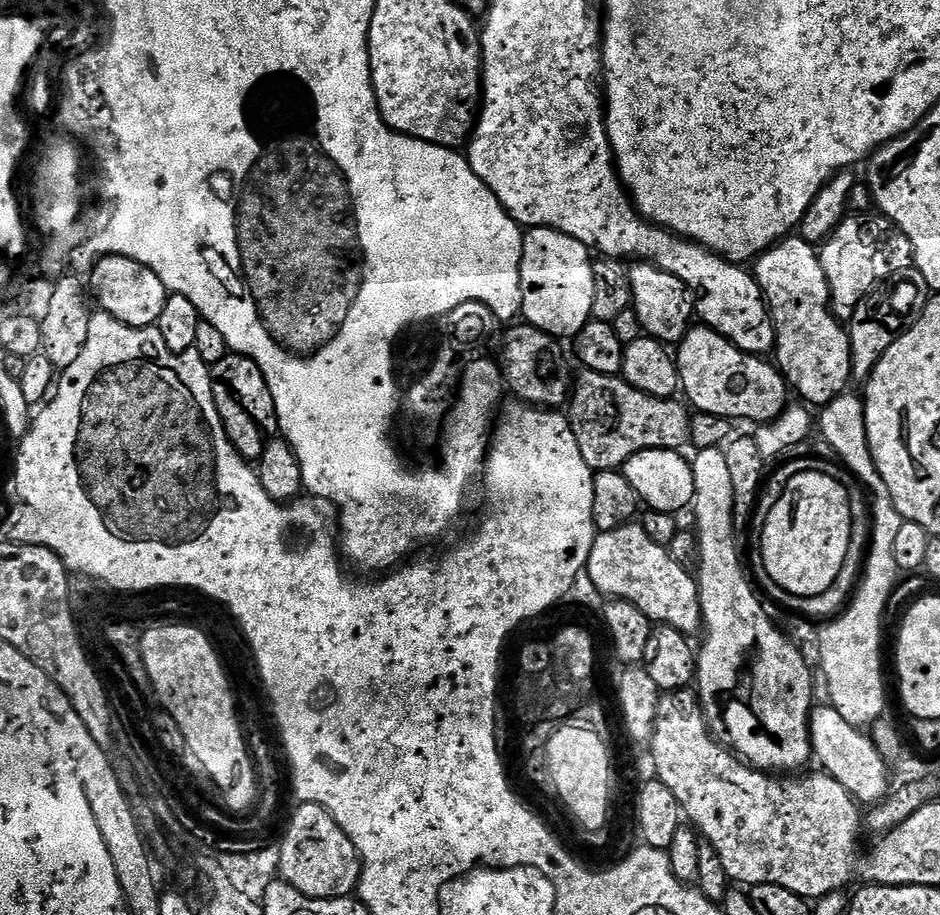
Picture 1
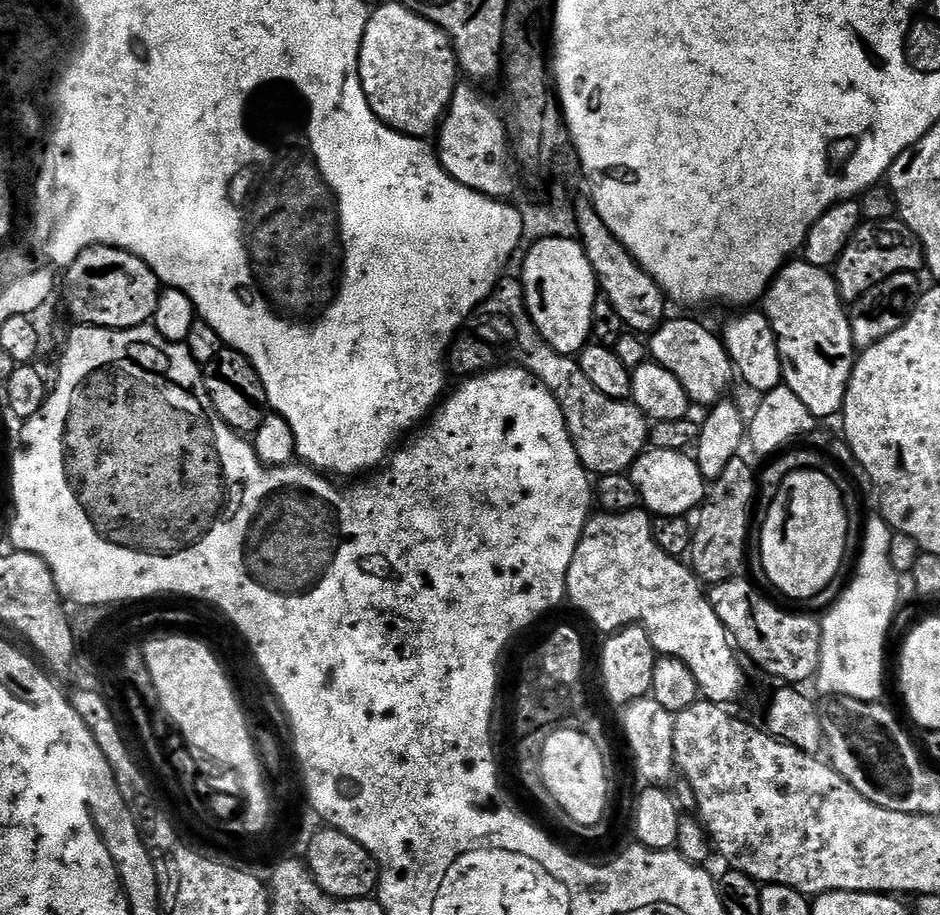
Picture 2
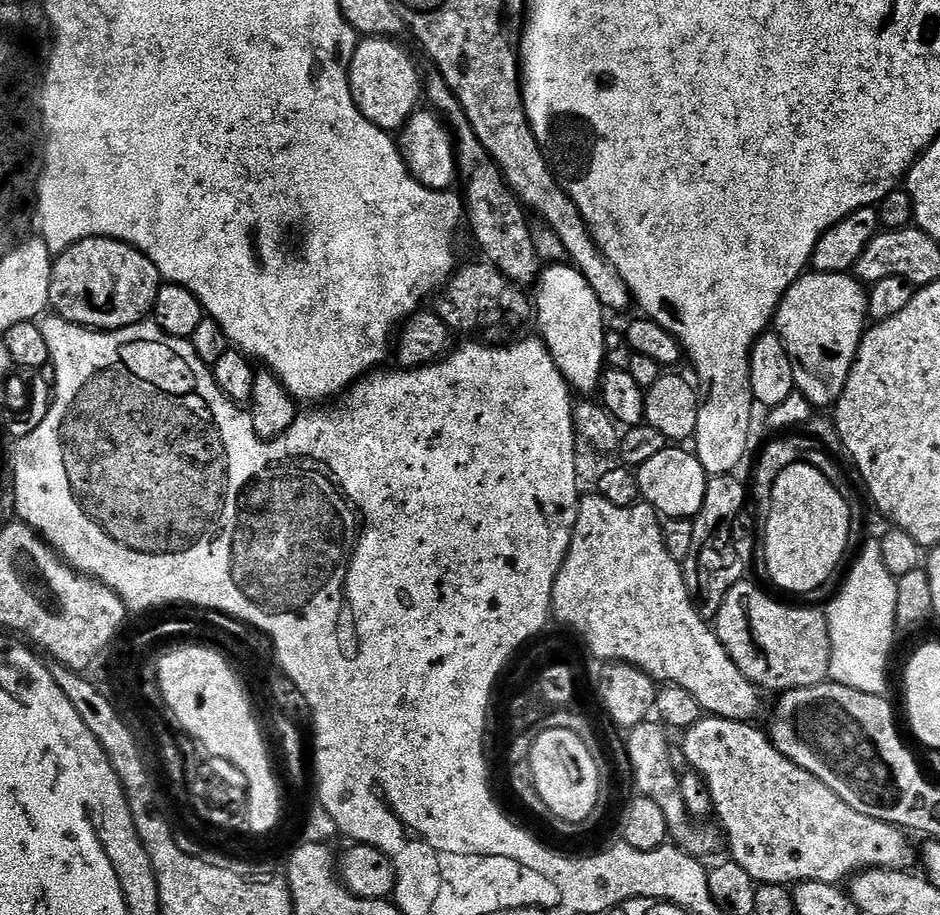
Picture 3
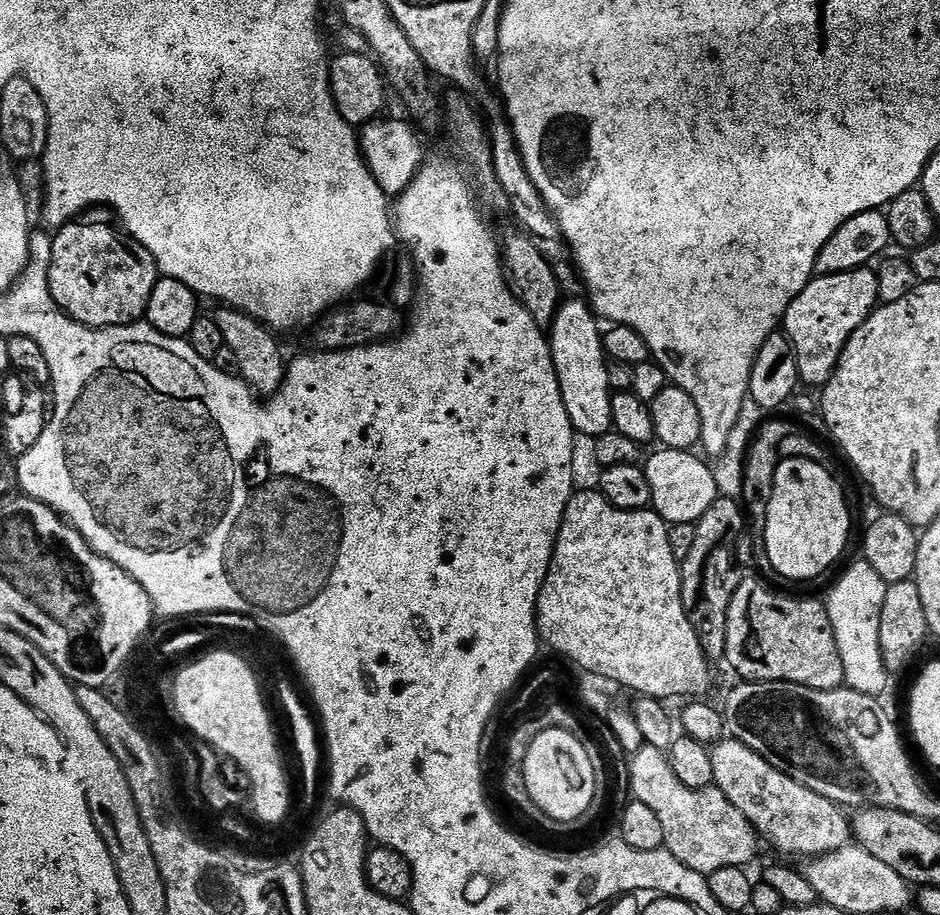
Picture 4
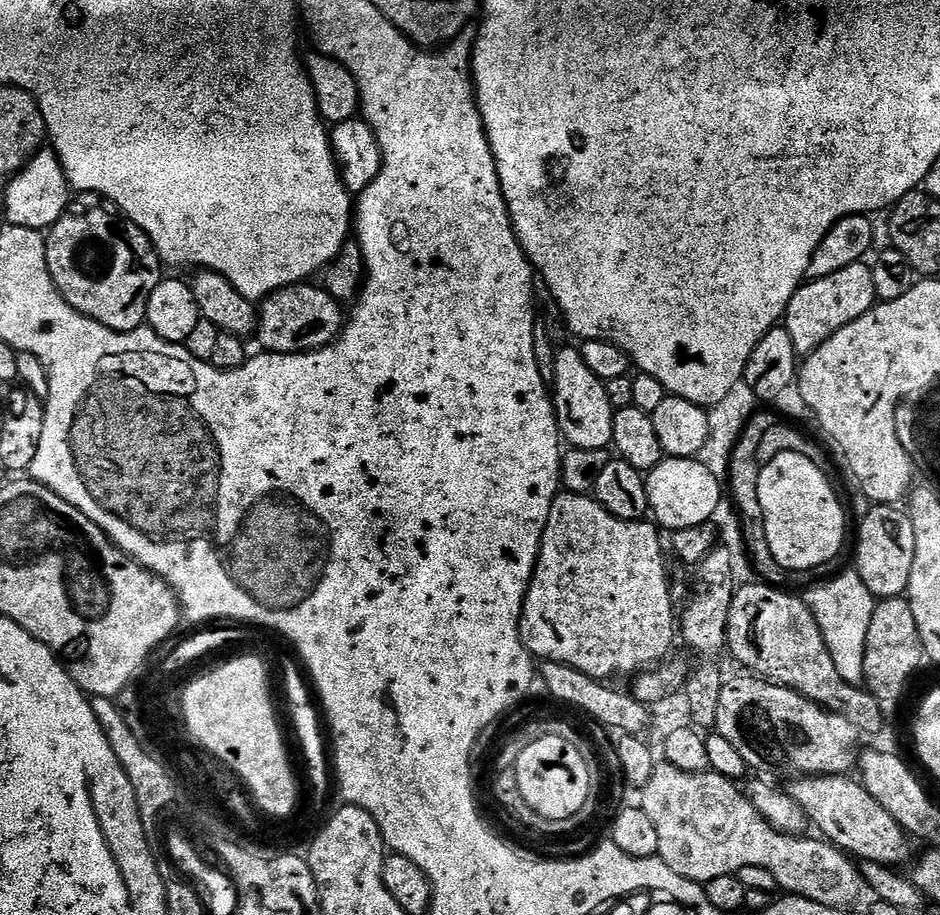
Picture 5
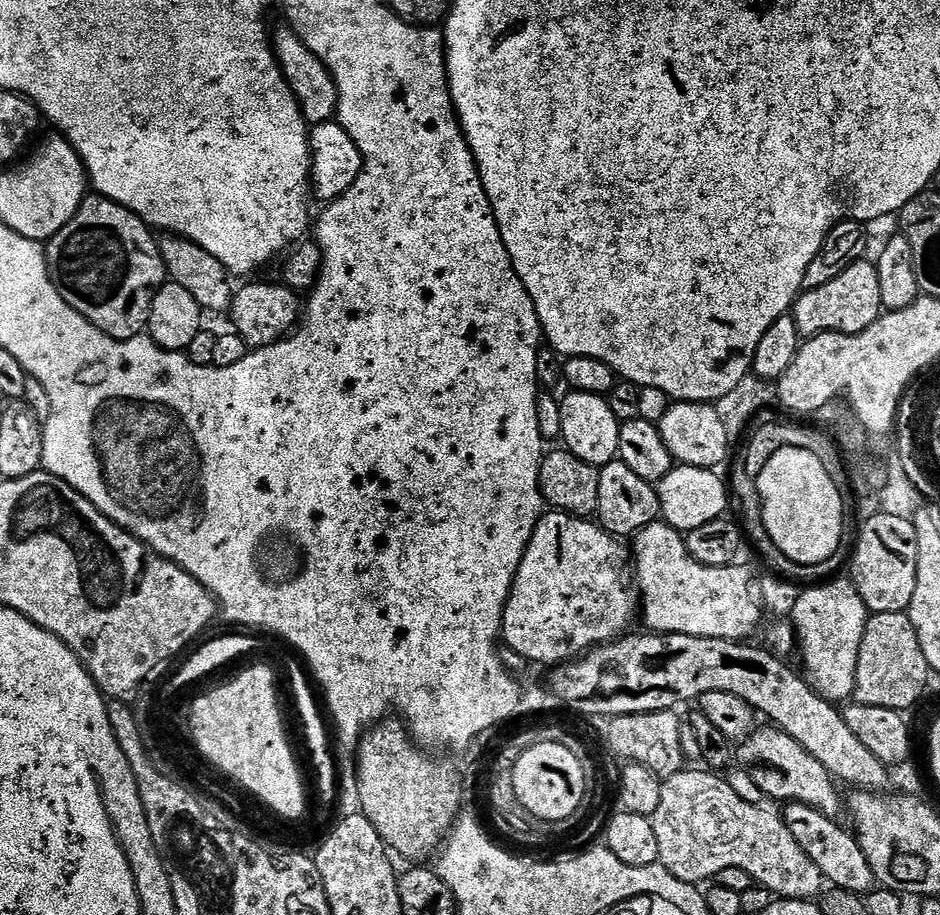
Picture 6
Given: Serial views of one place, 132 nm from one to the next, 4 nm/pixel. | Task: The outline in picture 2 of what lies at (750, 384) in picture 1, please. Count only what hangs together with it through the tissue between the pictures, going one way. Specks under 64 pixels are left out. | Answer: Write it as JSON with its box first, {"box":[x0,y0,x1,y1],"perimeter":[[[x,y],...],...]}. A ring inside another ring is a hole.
{"box":[647,319,734,406],"perimeter":[[[665,319],[664,323],[651,333],[647,345],[651,359],[670,370],[670,374],[674,374],[674,378],[682,382],[693,405],[711,406],[725,399],[727,392],[724,391],[731,386],[732,380],[734,381],[732,359],[724,349],[723,339],[717,333],[715,336],[706,325],[699,324],[696,320]]]}

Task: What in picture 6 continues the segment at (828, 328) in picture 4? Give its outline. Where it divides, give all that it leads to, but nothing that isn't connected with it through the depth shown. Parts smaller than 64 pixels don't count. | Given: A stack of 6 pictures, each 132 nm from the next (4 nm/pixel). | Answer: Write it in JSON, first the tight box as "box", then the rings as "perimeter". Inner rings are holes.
{"box":[794,259,882,337],"perimeter":[[[871,259],[856,260],[826,286],[809,288],[794,305],[796,325],[801,337],[817,336],[819,332],[858,334],[882,315],[882,293],[878,290],[878,270]]]}

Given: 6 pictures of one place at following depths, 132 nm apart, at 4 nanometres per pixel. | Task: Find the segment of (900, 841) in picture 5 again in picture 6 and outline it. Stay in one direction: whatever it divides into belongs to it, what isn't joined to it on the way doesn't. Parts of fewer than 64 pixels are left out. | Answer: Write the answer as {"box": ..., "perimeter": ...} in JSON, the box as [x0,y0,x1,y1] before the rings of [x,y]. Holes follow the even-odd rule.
{"box":[734,727,842,817],"perimeter":[[[757,727],[745,740],[739,741],[734,752],[735,763],[748,769],[750,778],[754,778],[754,786],[758,786],[758,790],[762,790],[769,801],[805,804],[820,811],[822,815],[839,817],[839,812],[842,812],[842,796],[840,800],[837,781],[828,773],[826,766],[822,766],[814,754],[807,752],[781,728],[767,727]]]}

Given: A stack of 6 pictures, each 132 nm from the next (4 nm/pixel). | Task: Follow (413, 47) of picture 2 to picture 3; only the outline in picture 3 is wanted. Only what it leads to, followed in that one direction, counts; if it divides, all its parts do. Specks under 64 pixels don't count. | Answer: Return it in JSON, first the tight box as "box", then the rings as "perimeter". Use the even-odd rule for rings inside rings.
{"box":[348,38,422,134],"perimeter":[[[364,38],[357,43],[352,64],[348,68],[348,81],[354,102],[358,110],[374,126],[378,126],[389,134],[399,133],[400,129],[407,124],[412,113],[417,111],[419,100],[422,100],[422,76],[416,73],[416,64],[406,49],[392,38]]]}

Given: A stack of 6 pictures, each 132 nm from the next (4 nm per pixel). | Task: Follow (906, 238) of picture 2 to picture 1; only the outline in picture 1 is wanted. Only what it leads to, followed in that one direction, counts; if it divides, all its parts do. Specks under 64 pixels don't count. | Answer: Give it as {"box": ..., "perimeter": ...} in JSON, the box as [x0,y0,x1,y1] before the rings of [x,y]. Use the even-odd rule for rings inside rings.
{"box":[818,214,898,322],"perimeter":[[[860,214],[845,215],[832,235],[818,248],[828,283],[830,307],[841,322],[851,320],[860,299],[873,291],[890,272],[888,255],[892,252],[892,243],[898,240],[898,229],[882,214],[875,215],[867,218]]]}

